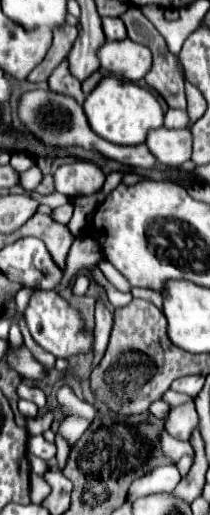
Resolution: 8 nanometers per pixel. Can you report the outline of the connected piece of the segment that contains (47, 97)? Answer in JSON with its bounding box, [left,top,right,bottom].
[18,89,158,169]

